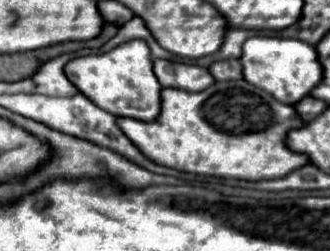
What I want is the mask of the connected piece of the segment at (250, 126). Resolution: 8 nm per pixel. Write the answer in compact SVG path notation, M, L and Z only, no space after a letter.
M223 81L215 83L205 91L189 93L181 89L163 89L161 91L161 113L151 123L141 123L135 119L117 119L117 125L133 143L137 143L139 151L153 159L159 165L195 173L195 175L211 175L211 177L231 177L231 179L245 179L245 181L261 181L261 179L277 179L285 177L291 171L309 163L307 155L293 153L285 145L285 137L289 129L303 127L303 119L297 115L293 105L285 105L267 91L253 87L247 81Z

